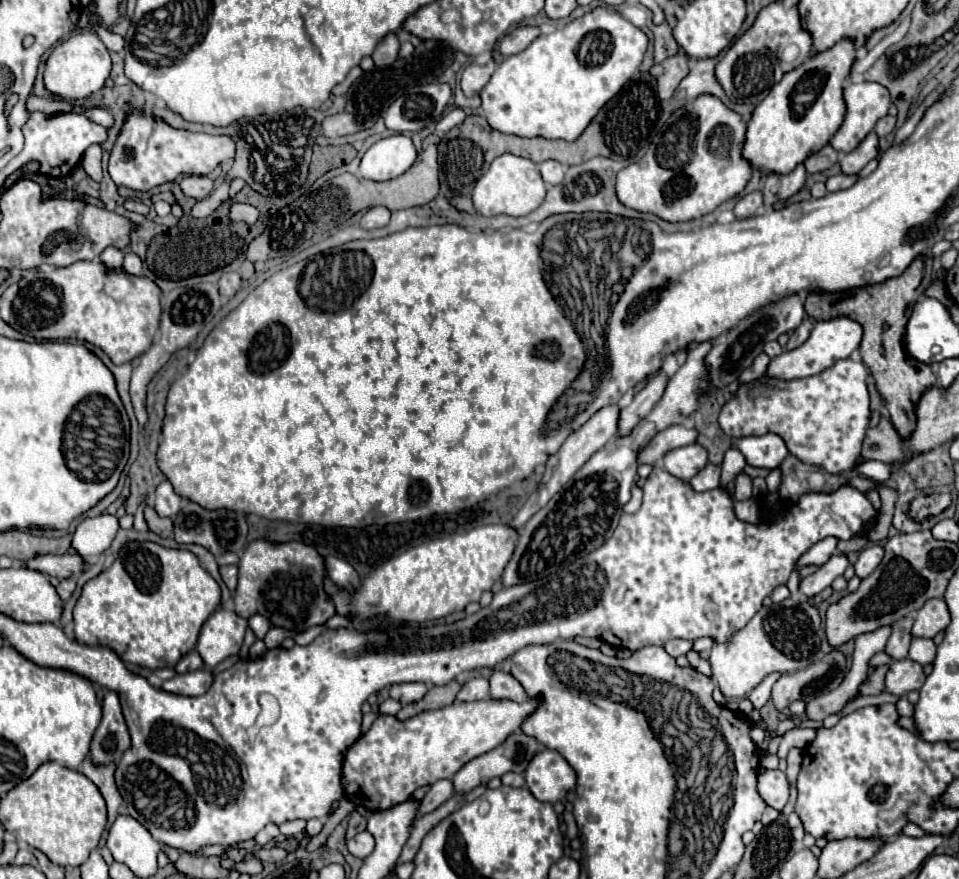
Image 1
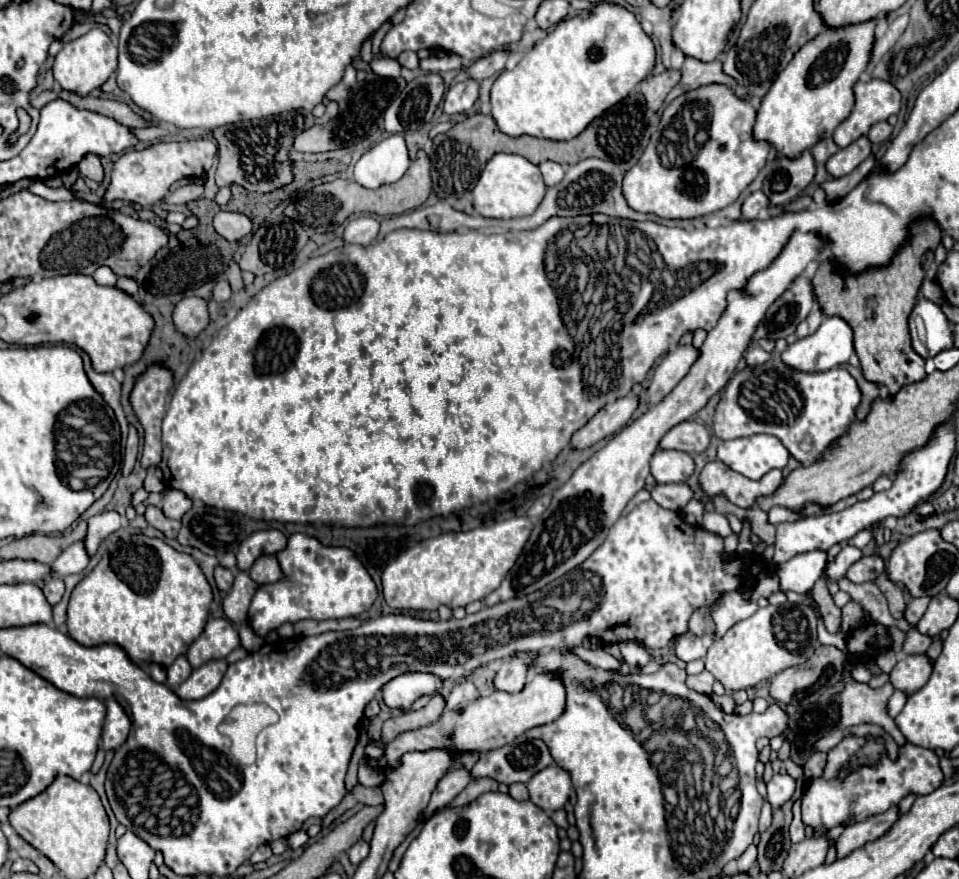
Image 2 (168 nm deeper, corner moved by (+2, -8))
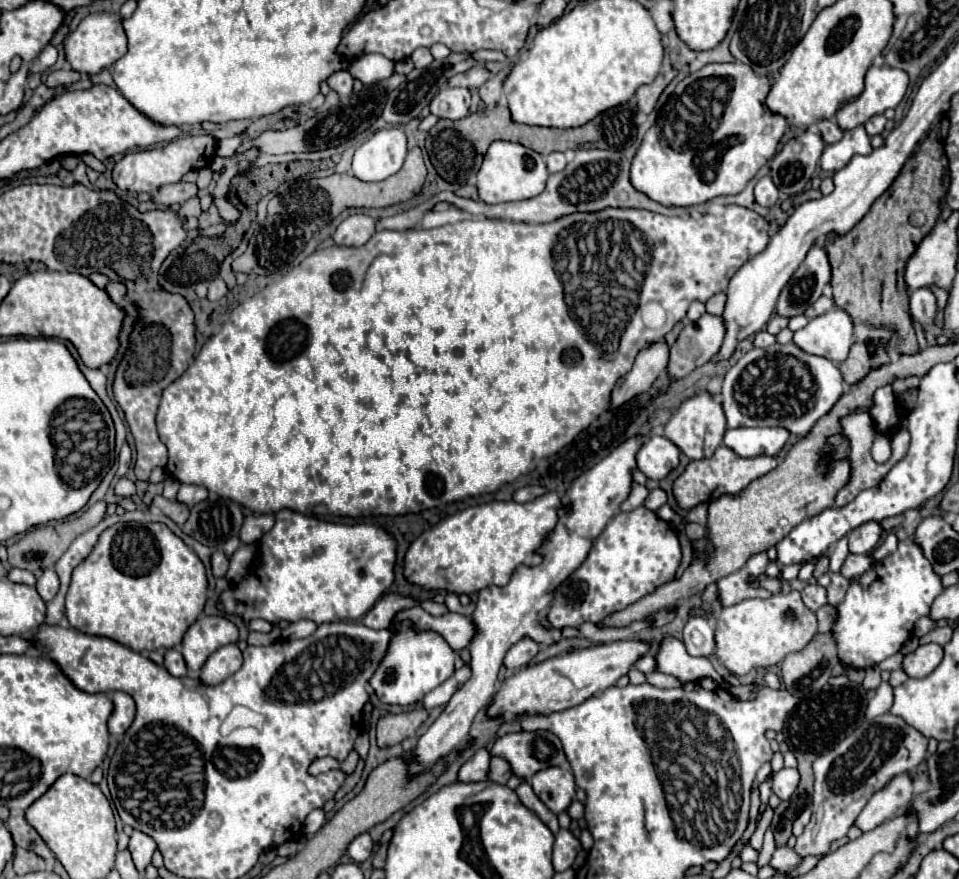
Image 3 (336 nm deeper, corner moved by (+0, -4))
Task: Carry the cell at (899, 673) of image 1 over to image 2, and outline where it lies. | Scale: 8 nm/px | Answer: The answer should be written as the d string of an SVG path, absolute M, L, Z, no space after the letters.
M902 655L890 673L890 683L904 693L914 693L926 685L930 671L932 661L928 655Z

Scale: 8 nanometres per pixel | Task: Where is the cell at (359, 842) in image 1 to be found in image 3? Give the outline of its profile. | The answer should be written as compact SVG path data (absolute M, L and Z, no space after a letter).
M368 833L358 835L358 837L348 845L348 853L350 853L350 857L352 857L356 863L366 861L366 859L374 853L374 843L372 843L370 835L368 835Z

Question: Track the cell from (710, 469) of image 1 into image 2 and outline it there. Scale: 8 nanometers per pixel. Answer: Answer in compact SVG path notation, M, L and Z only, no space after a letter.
M678 483L678 485L656 485L652 489L652 499L670 511L682 511L686 503L692 499L692 491L688 485Z

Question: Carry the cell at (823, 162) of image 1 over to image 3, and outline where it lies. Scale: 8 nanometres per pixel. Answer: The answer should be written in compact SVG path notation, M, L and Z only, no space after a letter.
M830 119L830 121L818 121L816 129L818 129L818 133L820 133L820 137L824 139L826 145L838 143L838 141L842 139L842 135L844 135L844 133L840 131L840 127L836 127L836 121L834 121L834 119Z

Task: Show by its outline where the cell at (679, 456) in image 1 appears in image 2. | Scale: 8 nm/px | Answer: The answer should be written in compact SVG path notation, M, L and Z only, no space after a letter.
M656 449L650 461L650 473L656 483L684 483L694 473L694 461L684 451Z

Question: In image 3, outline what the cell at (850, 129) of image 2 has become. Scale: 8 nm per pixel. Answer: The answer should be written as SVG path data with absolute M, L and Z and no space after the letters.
M870 67L864 81L864 91L856 101L840 107L836 123L842 131L852 131L864 125L874 115L894 109L908 89L908 75L892 67Z

